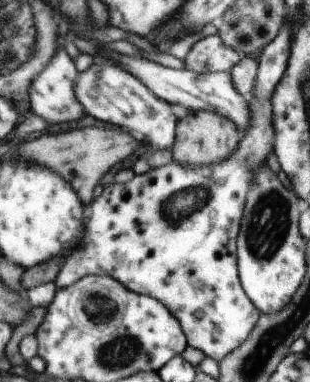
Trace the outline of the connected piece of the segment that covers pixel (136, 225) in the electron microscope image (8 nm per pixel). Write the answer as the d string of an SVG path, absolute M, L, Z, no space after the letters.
M282 21L274 39L257 54L258 71L252 97L247 99L250 125L244 133L239 134L236 149L218 163L194 167L180 165L180 162L171 159L166 165L135 175L127 182L112 182L104 186L100 195L88 203L84 233L76 249L63 258L58 275L54 278L57 289L74 284L82 276L113 277L132 292L154 297L165 305L182 327L188 345L217 362L247 339L260 313L242 291L238 279L236 235L254 171L267 165L266 155L272 151L274 133L270 97L286 69L292 31L294 29Z

